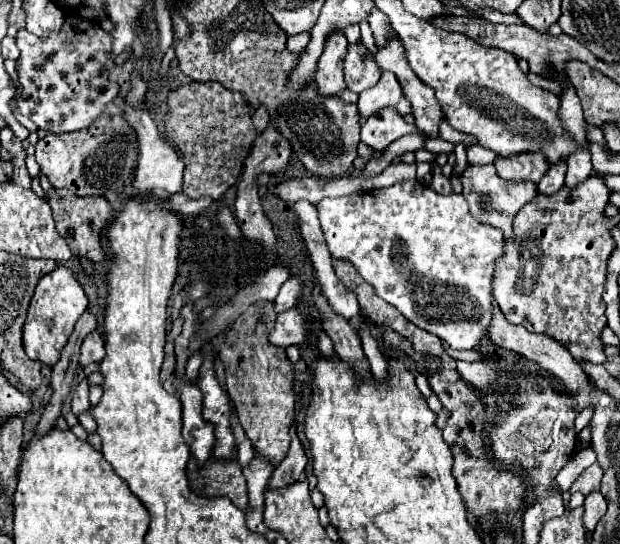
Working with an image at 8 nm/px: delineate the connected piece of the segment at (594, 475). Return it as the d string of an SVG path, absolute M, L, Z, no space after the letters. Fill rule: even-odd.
M598 463L590 465L590 467L578 477L578 481L572 485L570 493L580 491L582 495L590 495L592 491L598 491L598 489L600 489L600 479L602 479L602 475L604 475L604 471L602 471L602 467L600 467Z

